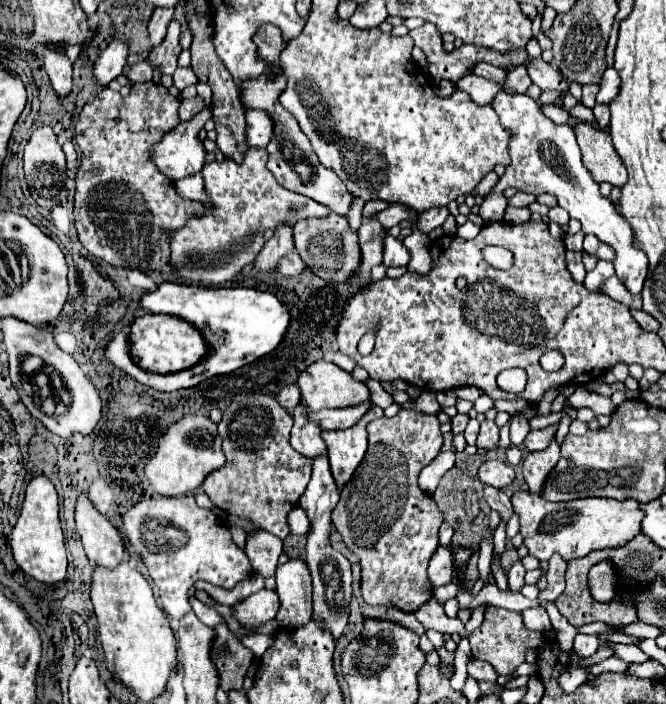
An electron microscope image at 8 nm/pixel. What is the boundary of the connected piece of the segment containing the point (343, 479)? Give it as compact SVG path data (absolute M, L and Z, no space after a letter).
M372 406L354 426L346 430L332 430L332 432L322 432L324 442L328 444L328 458L330 458L330 468L334 474L334 480L338 488L342 490L344 484L352 478L354 470L362 462L366 448L368 448L368 436L366 436L366 426L368 422L382 418L384 410L378 406Z

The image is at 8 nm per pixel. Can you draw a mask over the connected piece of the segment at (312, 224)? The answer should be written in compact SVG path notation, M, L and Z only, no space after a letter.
M330 214L326 218L306 218L294 224L294 244L296 252L302 256L306 266L324 280L346 282L360 260L360 246L356 240L356 232L348 226L346 218L340 214Z

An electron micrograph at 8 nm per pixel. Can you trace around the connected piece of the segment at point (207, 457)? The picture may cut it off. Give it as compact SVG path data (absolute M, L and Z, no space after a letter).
M184 416L182 420L170 424L170 428L162 434L158 452L146 464L146 478L154 492L162 496L182 496L196 490L204 482L206 474L222 464L222 440L216 424L208 416Z

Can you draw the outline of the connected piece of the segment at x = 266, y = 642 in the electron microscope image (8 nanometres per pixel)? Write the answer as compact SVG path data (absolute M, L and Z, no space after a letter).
M258 632L248 634L248 636L240 636L240 642L242 642L246 648L250 648L256 658L260 658L273 641L274 637L266 636L266 634L258 634Z

